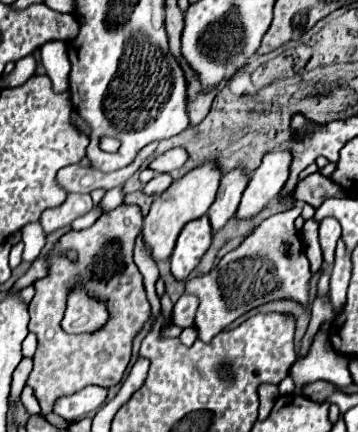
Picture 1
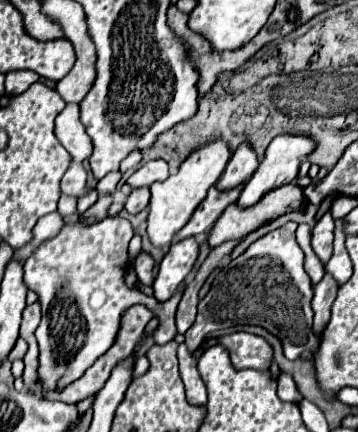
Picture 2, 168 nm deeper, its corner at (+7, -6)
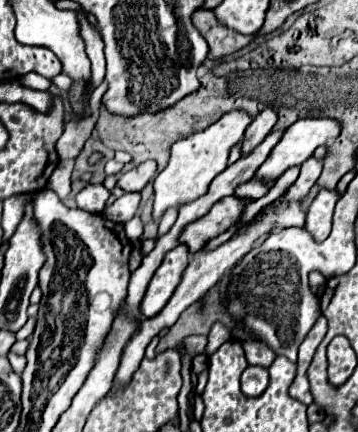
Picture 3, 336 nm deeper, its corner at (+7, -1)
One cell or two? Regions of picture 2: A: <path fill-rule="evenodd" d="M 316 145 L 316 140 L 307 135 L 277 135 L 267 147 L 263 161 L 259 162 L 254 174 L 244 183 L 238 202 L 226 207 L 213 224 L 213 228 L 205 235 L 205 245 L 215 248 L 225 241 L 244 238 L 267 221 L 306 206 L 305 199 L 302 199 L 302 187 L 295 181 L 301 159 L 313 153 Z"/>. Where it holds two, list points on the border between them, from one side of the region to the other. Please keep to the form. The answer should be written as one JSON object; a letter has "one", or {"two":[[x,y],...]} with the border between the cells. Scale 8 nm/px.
{"A":{"two":[[294,182],[288,182],[269,190],[250,206],[243,207],[237,203]]}}

